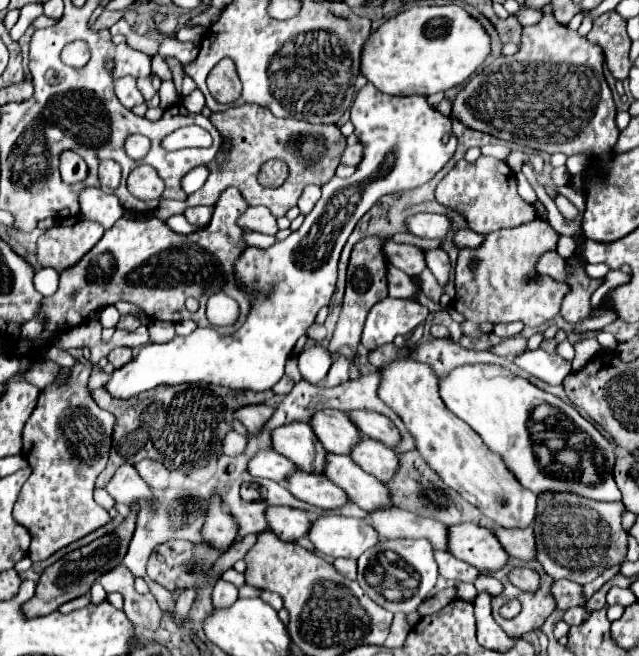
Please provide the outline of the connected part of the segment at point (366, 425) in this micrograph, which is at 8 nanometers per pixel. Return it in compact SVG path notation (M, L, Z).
M352 412L350 418L358 426L362 436L378 440L378 442L382 442L382 444L386 444L390 448L394 448L402 440L400 432L392 424L392 420L382 416L382 414L376 414L376 412Z

